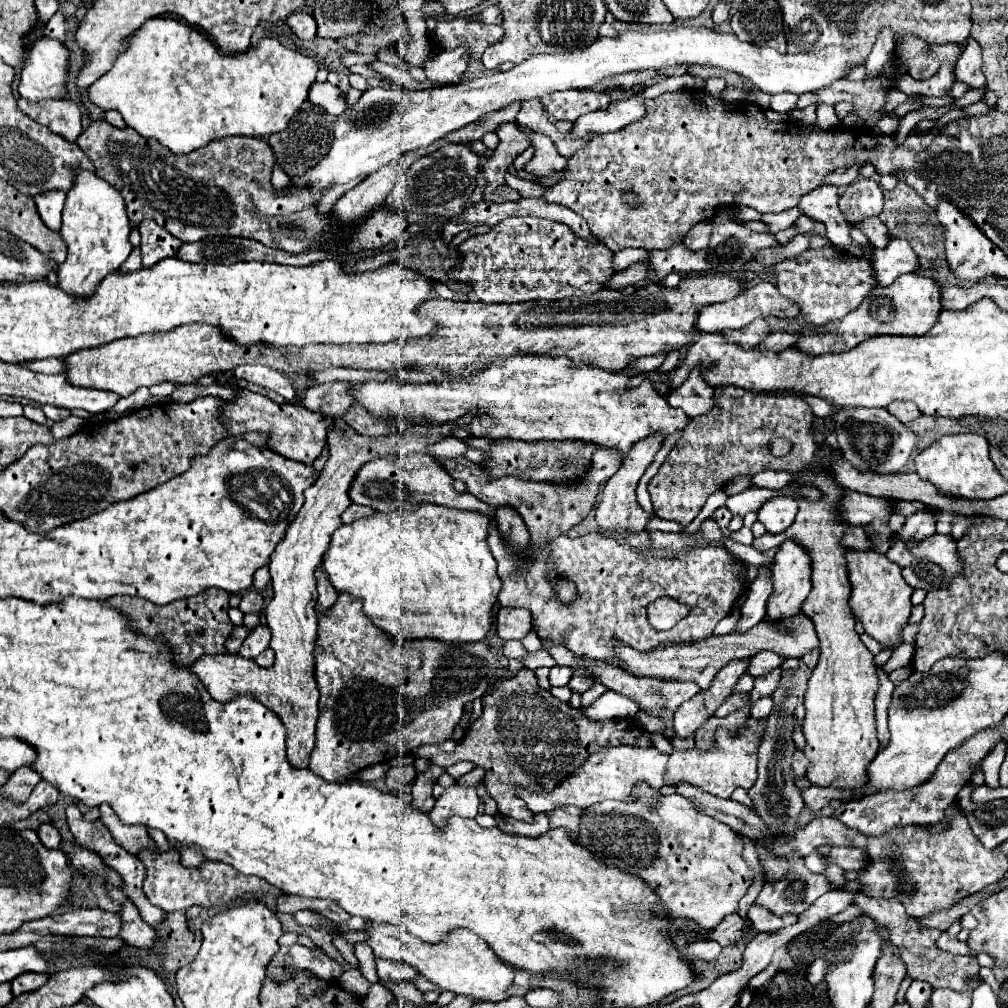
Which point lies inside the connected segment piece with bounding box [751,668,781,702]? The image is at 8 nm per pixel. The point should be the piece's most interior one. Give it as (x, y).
(764, 685)

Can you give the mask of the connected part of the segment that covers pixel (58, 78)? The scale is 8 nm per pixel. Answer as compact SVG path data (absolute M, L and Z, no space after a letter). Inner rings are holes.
M41 36L41 38L33 40L31 48L29 48L27 62L25 62L25 68L19 74L19 86L17 86L19 96L27 98L31 102L67 96L67 88L65 88L67 56L69 56L69 50L63 44L59 44L59 40L55 40L55 38Z

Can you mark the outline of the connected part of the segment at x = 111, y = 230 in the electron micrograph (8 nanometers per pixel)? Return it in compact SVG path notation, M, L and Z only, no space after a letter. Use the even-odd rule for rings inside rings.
M77 172L75 186L67 192L61 236L67 244L67 260L57 268L57 284L73 298L93 296L101 280L117 272L131 254L129 218L119 192L93 172Z

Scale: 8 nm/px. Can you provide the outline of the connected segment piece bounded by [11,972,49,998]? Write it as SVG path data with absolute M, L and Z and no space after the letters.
M29 972L29 974L21 974L21 976L17 976L13 982L11 982L11 992L13 992L13 996L17 998L19 994L25 994L25 992L31 992L31 990L35 990L35 988L41 988L45 982L47 982L47 974L43 974L43 972Z

